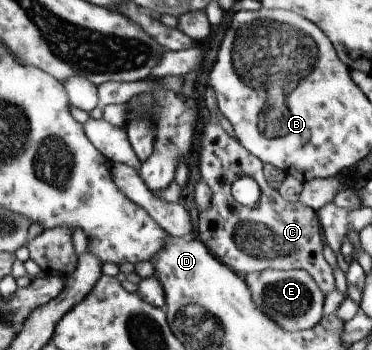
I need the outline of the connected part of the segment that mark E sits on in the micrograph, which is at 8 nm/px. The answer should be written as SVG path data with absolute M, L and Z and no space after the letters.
M267 269L245 274L244 283L251 290L252 299L262 313L284 331L312 329L322 319L323 295L317 283L304 270L280 271Z

